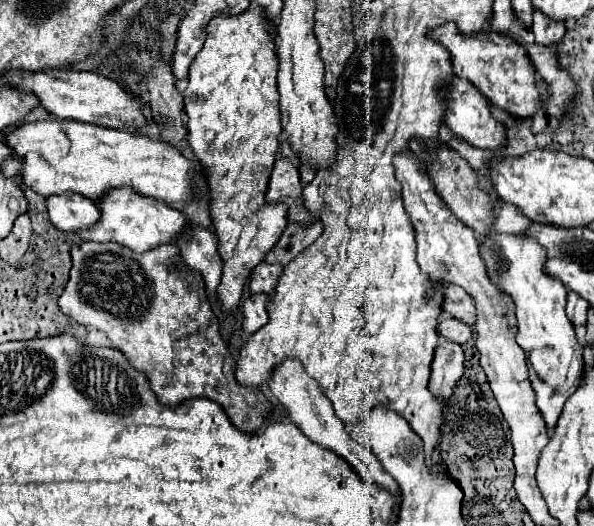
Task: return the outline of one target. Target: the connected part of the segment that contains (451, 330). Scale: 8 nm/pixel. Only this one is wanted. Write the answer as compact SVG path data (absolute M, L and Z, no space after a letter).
M443 316L441 322L439 322L439 334L443 338L449 338L449 340L455 340L455 342L463 344L473 336L473 328L463 320L457 320L457 318L451 318L451 316Z

